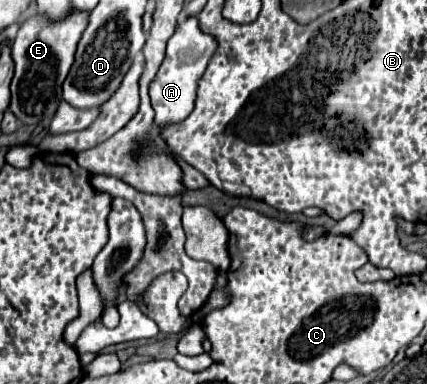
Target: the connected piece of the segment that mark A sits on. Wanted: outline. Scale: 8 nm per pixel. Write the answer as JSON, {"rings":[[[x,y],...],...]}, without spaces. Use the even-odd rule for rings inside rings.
{"rings":[[[185,17],[175,33],[171,35],[171,39],[167,41],[167,57],[163,61],[163,65],[159,67],[155,79],[149,85],[149,95],[151,95],[151,105],[155,109],[155,123],[167,125],[167,123],[177,123],[183,121],[195,105],[197,99],[197,87],[199,87],[199,79],[205,73],[211,57],[217,51],[217,39],[209,33],[205,33],[199,25],[199,19],[193,17]]]}

